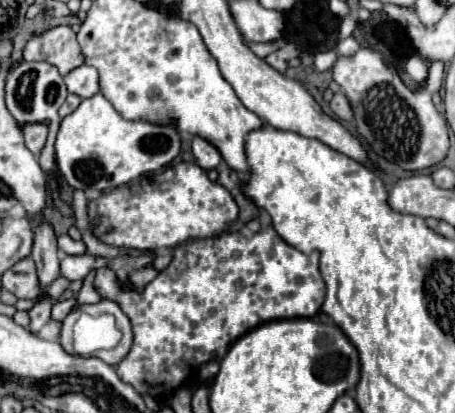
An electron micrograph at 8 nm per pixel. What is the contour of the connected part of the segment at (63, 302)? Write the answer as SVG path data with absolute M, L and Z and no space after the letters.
M70 297L70 299L60 299L60 301L52 307L52 319L62 321L62 319L70 313L70 309L74 309L74 307L76 307L76 297Z

